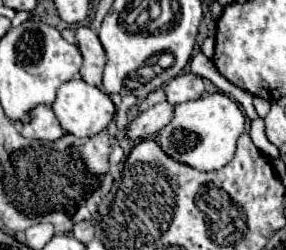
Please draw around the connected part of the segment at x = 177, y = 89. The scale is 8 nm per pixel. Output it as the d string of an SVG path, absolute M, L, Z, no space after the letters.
M183 73L183 75L177 75L175 79L171 79L167 83L165 91L167 91L167 101L171 105L177 105L177 103L199 99L205 93L205 83L197 75Z

